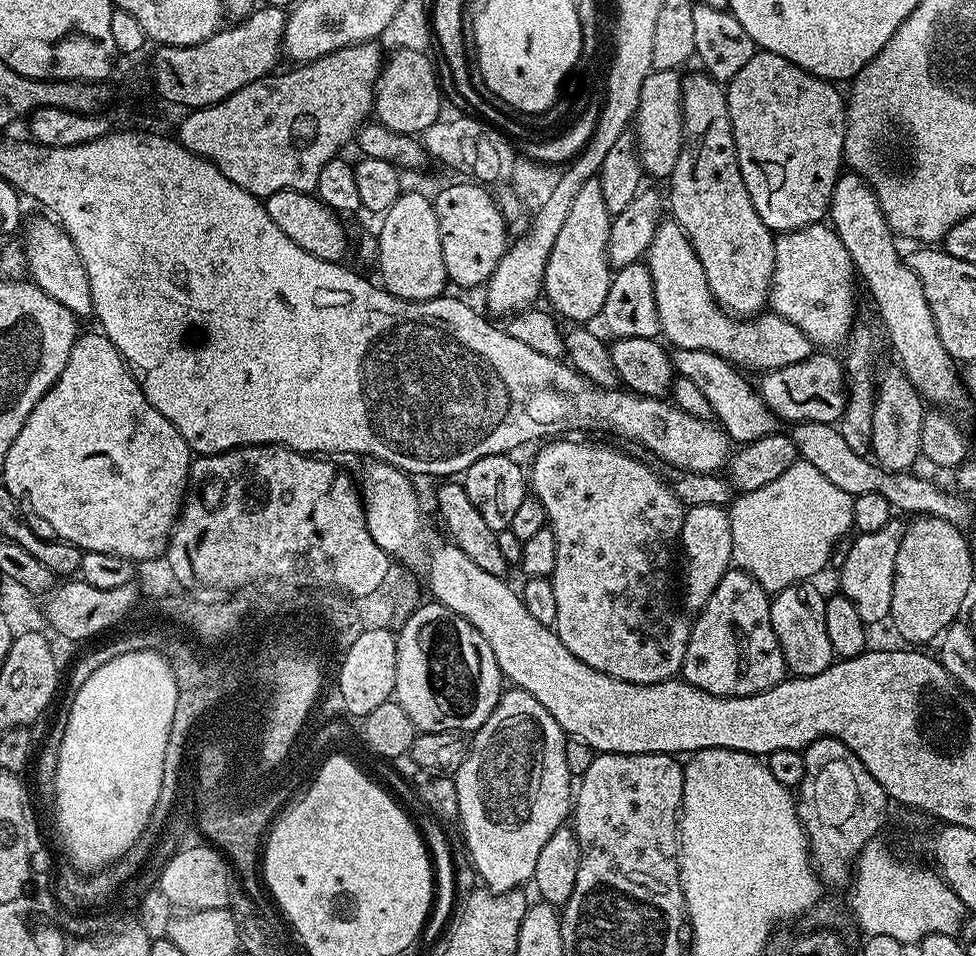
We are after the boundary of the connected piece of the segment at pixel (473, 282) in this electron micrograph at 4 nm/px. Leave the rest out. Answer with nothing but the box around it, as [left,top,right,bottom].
[434,182,510,290]

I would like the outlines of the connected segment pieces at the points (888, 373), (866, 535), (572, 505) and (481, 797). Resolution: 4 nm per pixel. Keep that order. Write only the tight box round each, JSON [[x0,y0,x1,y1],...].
[[871,367,926,472],[838,518,905,626],[530,438,690,684],[454,687,574,892]]

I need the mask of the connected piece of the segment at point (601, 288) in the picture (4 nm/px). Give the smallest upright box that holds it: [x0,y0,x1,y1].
[543,179,614,322]

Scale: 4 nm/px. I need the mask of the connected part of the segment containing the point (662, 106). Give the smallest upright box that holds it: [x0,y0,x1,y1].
[634,70,684,182]

